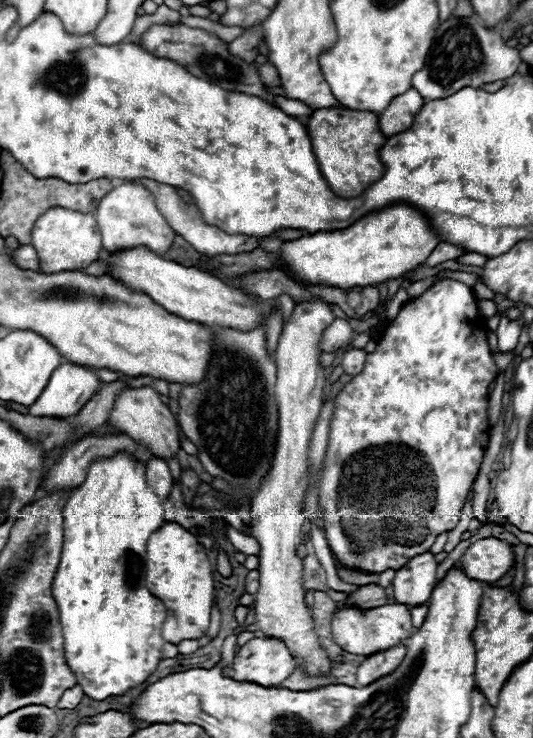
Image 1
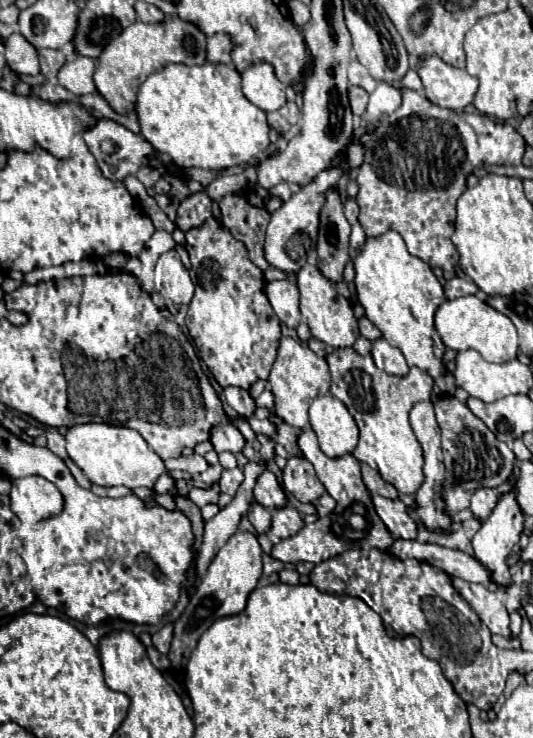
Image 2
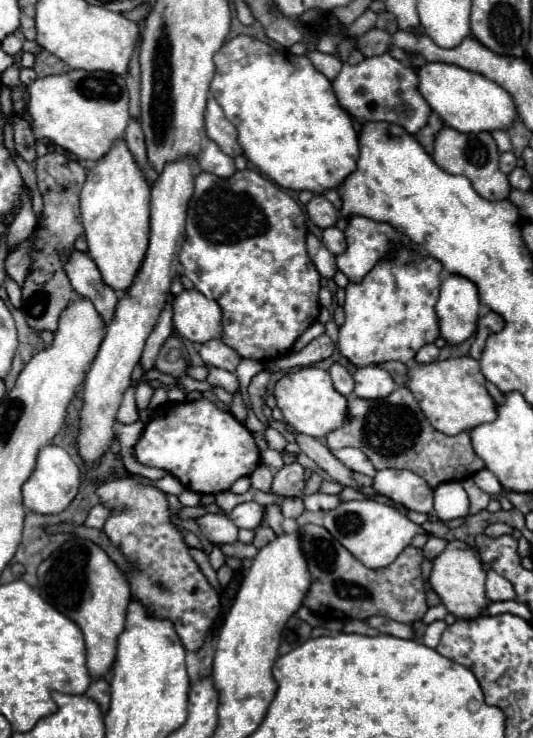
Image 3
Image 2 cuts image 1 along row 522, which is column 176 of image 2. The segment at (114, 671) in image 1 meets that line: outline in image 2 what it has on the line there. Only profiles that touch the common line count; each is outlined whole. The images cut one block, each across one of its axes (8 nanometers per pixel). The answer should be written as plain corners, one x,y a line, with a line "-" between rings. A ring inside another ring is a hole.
164,64
160,70
152,72
138,88
134,104
140,134
156,152
164,156
166,162
174,162
178,168
206,168
224,170
238,164
248,164
256,156
264,156
268,150
268,122
262,110
250,104
240,90
240,76
232,68
220,64
204,66
184,66
184,64

